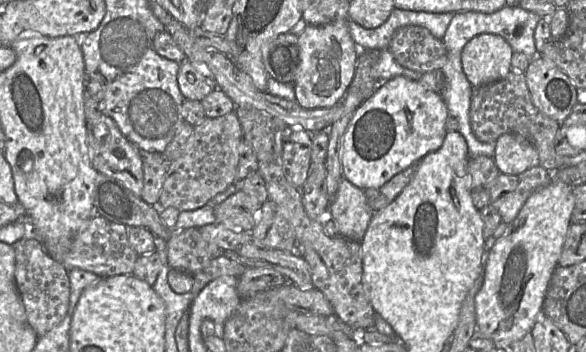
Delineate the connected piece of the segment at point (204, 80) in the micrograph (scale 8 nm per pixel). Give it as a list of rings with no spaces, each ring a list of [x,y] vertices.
[[[187,59],[180,63],[177,81],[182,95],[187,100],[201,101],[218,88],[216,81],[205,66]]]

